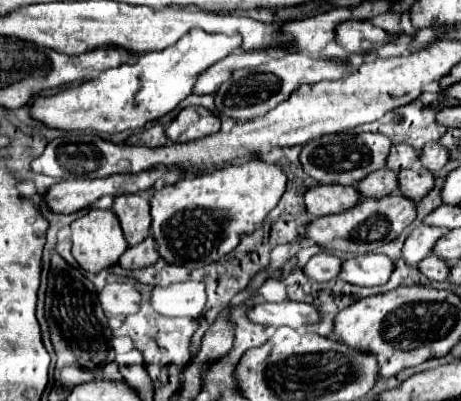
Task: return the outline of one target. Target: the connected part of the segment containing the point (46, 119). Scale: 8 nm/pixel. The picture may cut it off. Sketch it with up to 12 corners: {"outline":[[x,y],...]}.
{"outline":[[192,29],[54,95],[48,129],[120,133],[164,117],[240,37]]}

